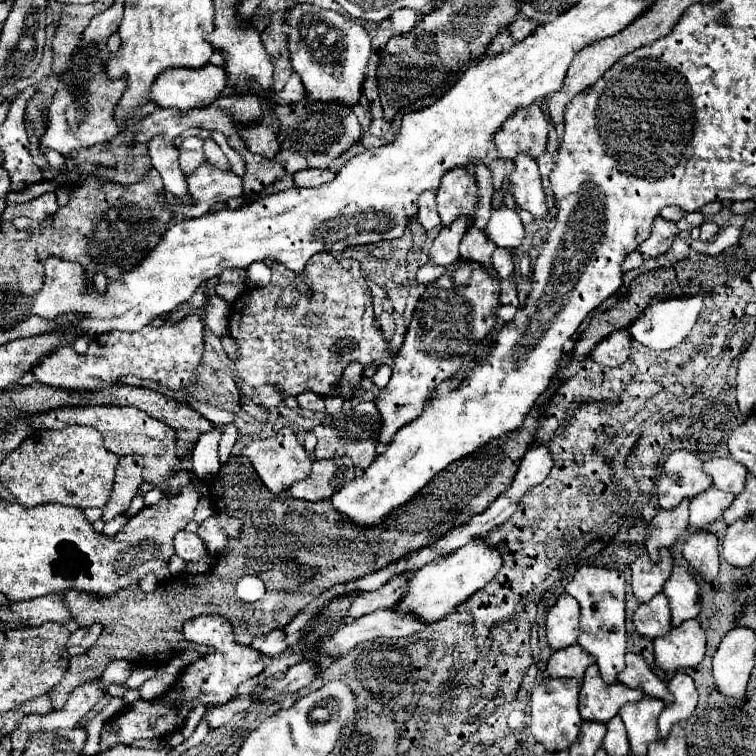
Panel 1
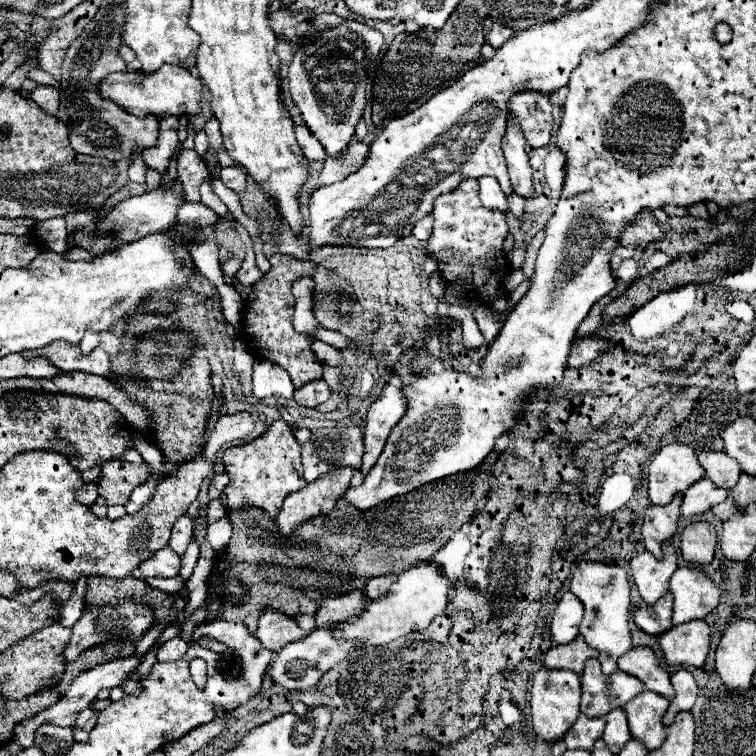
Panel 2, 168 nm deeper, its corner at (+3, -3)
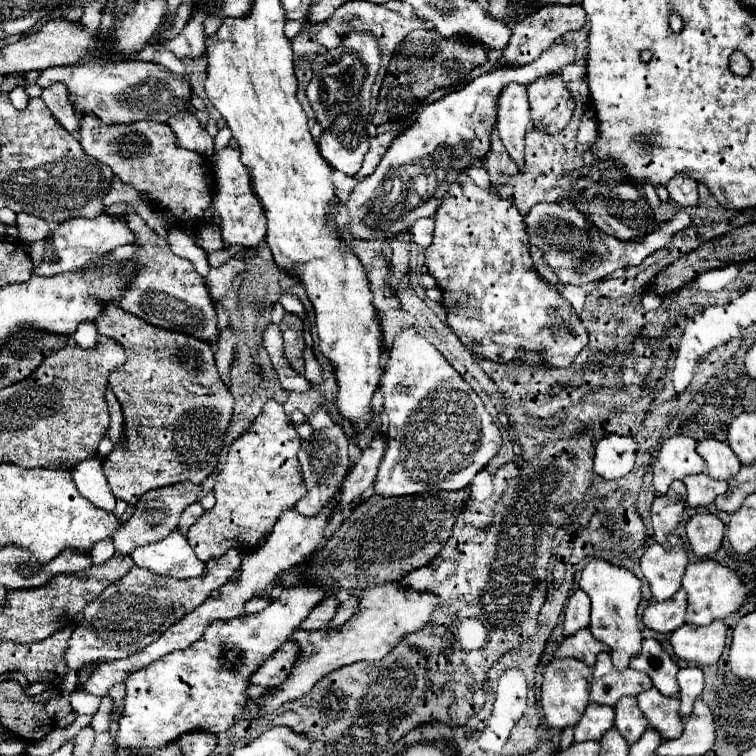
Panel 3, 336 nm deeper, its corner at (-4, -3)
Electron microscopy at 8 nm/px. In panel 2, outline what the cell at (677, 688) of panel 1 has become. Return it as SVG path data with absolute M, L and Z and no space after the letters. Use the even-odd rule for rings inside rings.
M680 669L680 671L672 673L672 685L674 685L676 697L670 701L670 707L668 707L666 715L664 715L666 725L672 725L676 713L692 709L692 705L696 703L696 697L698 697L696 681L694 681L692 673L686 671L686 669Z

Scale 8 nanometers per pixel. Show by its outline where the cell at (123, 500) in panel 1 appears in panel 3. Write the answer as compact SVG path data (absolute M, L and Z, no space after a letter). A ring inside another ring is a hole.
M111 303L95 321L95 325L99 329L99 335L115 339L127 351L125 365L117 367L109 375L109 387L119 399L125 413L125 447L115 447L113 453L103 459L103 471L113 489L113 495L127 503L137 503L147 491L173 485L183 479L203 483L217 469L235 405L233 395L223 385L217 373L211 345L187 333L149 325L147 321L117 307L117 303Z

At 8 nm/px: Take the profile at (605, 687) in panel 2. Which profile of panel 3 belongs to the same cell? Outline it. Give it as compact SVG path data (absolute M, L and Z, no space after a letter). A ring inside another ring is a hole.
M599 653L593 667L591 681L591 703L597 705L617 705L621 697L637 697L639 693L651 689L651 679L635 669L615 669L609 653Z

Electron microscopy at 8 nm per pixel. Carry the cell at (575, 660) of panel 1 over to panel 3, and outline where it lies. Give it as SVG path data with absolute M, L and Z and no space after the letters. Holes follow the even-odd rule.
M583 629L583 631L577 631L571 637L565 637L565 641L555 651L555 659L571 657L571 659L579 659L579 661L587 663L589 667L593 667L595 665L595 657L601 651L609 651L609 647L603 645L603 643L599 643L591 635L589 629Z

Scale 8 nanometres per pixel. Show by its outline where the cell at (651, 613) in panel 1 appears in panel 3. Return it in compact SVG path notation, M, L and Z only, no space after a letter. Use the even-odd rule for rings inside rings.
M679 589L671 599L663 603L651 603L643 611L643 625L659 633L673 633L679 625L685 623L685 607L687 595L683 589Z

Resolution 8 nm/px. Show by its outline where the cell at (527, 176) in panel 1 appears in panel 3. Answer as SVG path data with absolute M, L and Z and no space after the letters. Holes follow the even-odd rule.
M509 83L499 95L499 111L497 111L497 129L503 145L507 147L511 159L523 169L523 151L525 151L525 135L531 129L529 103L523 85Z

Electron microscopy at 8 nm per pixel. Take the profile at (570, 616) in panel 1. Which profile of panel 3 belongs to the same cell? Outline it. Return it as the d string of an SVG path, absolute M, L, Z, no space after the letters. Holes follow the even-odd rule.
M577 589L569 597L569 603L565 607L565 619L563 619L563 633L565 633L565 637L577 633L579 629L589 627L589 609L591 609L591 603L589 603L587 593Z

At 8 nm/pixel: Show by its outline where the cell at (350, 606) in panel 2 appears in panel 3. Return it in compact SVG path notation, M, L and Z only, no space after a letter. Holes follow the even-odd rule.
M335 597L323 599L323 601L309 613L309 617L301 623L301 627L307 629L307 631L311 631L311 629L329 629L329 623L331 623L331 619L335 617L337 607L339 607L339 601L337 601Z

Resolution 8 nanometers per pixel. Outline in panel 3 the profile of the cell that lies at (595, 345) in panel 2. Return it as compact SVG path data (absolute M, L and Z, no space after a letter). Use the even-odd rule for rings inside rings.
M461 173L457 177L455 183L449 185L449 191L443 195L443 203L439 207L439 211L435 213L433 217L435 221L435 237L433 237L433 243L425 249L425 265L429 269L429 273L435 277L437 281L437 287L443 291L443 303L449 311L447 315L447 323L449 327L459 335L459 339L463 341L463 345L473 351L477 357L483 357L483 359L491 359L491 361L497 361L497 363L511 363L515 359L515 351L519 347L523 349L529 349L529 351L539 351L539 353L545 353L545 359L547 359L547 365L549 367L569 367L575 359L575 355L581 353L581 349L589 343L589 335L587 335L587 329L585 325L581 323L581 319L575 315L573 307L553 289L553 285L545 283L539 279L539 275L535 273L535 265L533 265L533 259L529 255L529 235L525 233L525 223L523 223L523 217L519 215L519 211L515 209L515 205L509 201L509 199L503 199L499 197L497 193L487 193L483 189L479 189L467 173Z

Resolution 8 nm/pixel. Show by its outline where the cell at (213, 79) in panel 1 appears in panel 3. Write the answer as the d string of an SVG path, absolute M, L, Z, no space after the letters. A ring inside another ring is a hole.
M115 61L115 63L77 63L71 67L45 69L37 85L49 87L53 83L65 83L75 109L81 113L95 113L103 123L133 123L141 119L163 123L171 117L171 111L191 109L191 85L185 77L171 73L167 67L145 61Z

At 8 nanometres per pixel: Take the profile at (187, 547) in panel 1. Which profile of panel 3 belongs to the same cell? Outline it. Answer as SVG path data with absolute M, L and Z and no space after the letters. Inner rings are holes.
M193 503L191 507L187 507L185 511L183 511L183 515L181 515L181 521L179 521L179 531L183 533L183 535L187 535L187 531L189 531L189 527L199 519L203 515L203 507L201 507L201 503Z

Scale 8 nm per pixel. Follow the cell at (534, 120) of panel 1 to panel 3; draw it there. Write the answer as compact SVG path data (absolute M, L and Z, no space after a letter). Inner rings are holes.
M559 75L535 79L535 83L527 85L527 95L535 129L547 135L555 135L567 127L575 103L569 87Z

